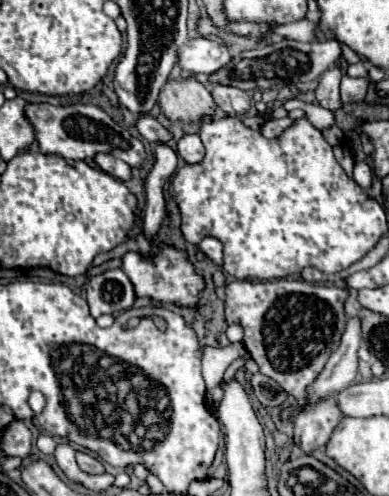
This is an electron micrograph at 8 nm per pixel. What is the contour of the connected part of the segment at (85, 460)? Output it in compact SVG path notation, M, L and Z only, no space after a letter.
M76 452L76 462L78 466L86 472L86 474L102 474L104 466L100 460L96 460L94 456L86 454L86 452Z

